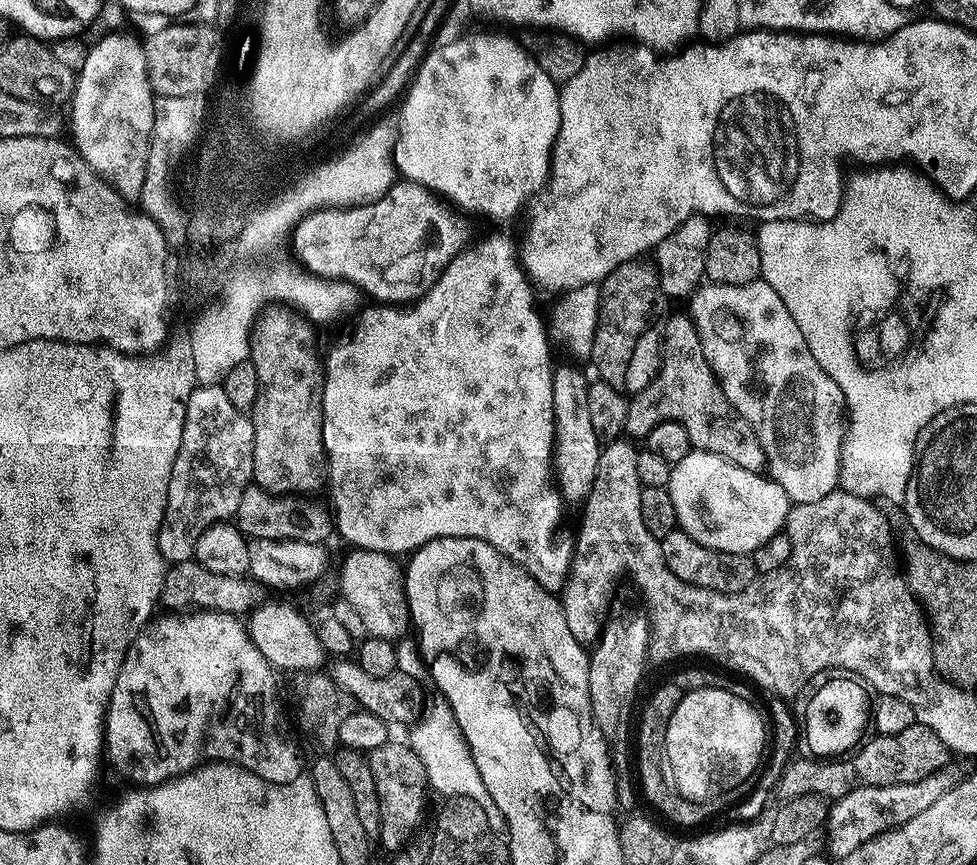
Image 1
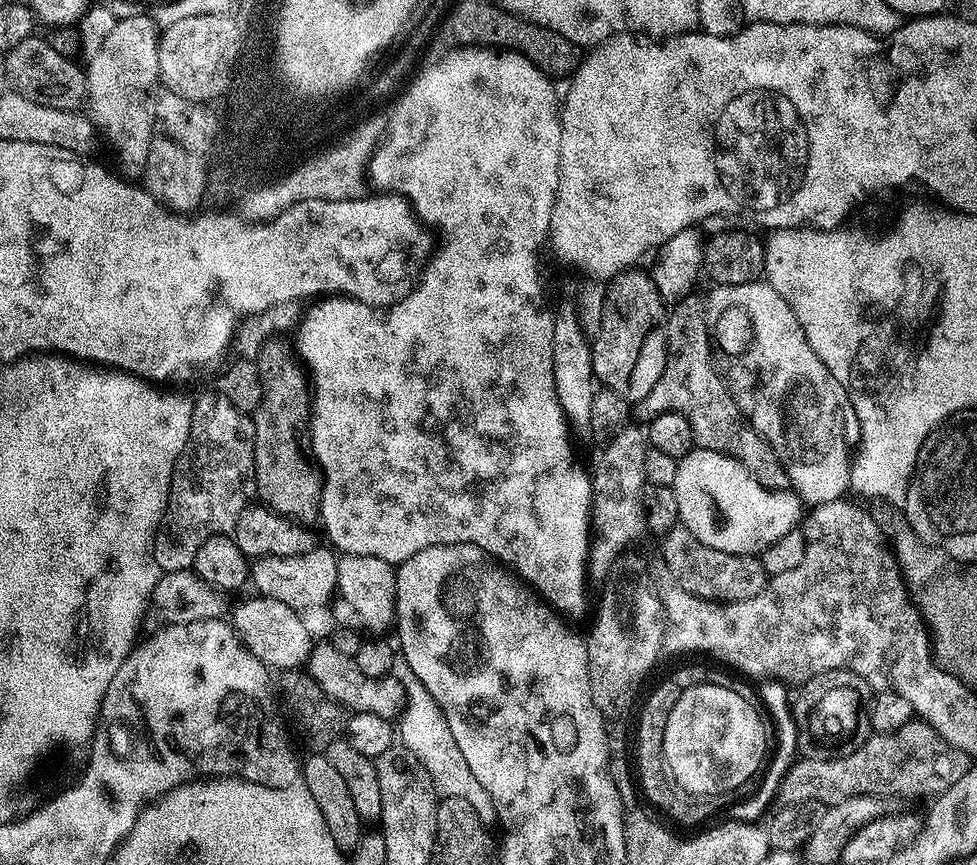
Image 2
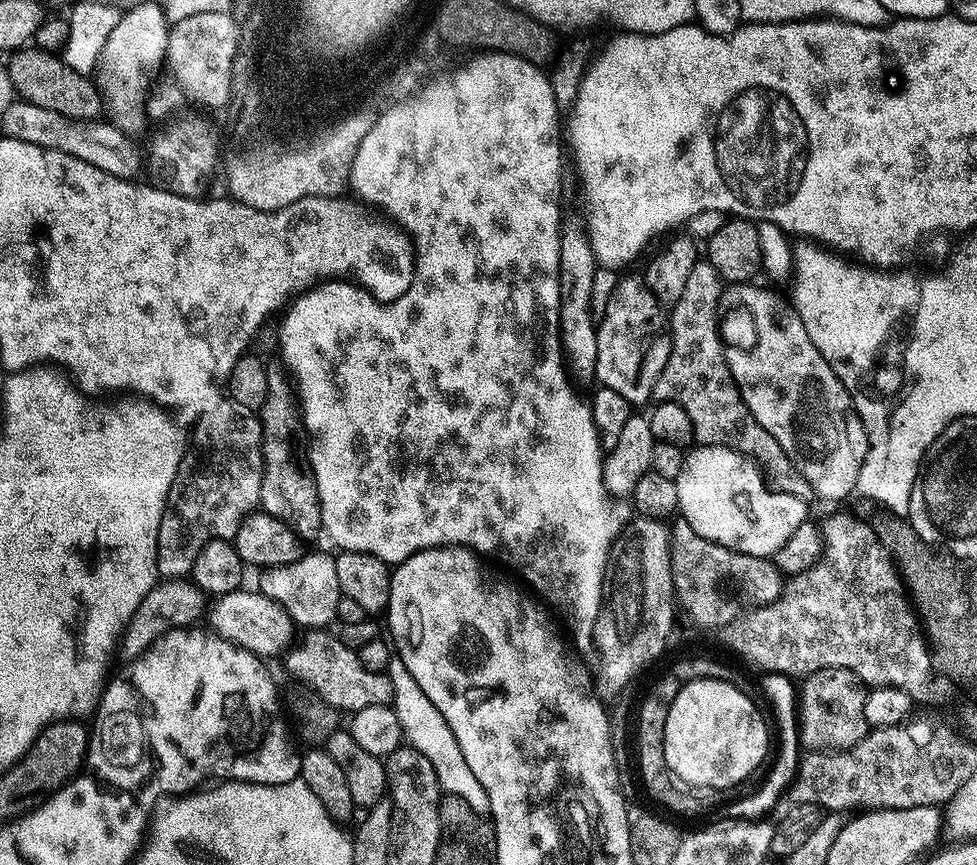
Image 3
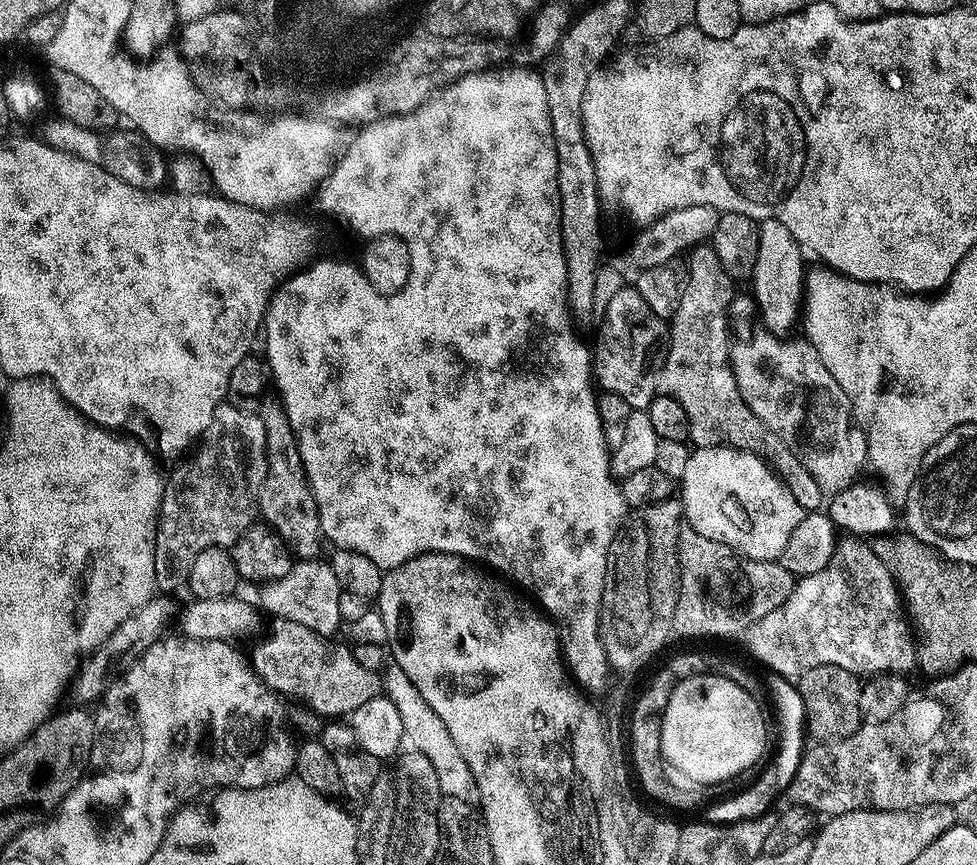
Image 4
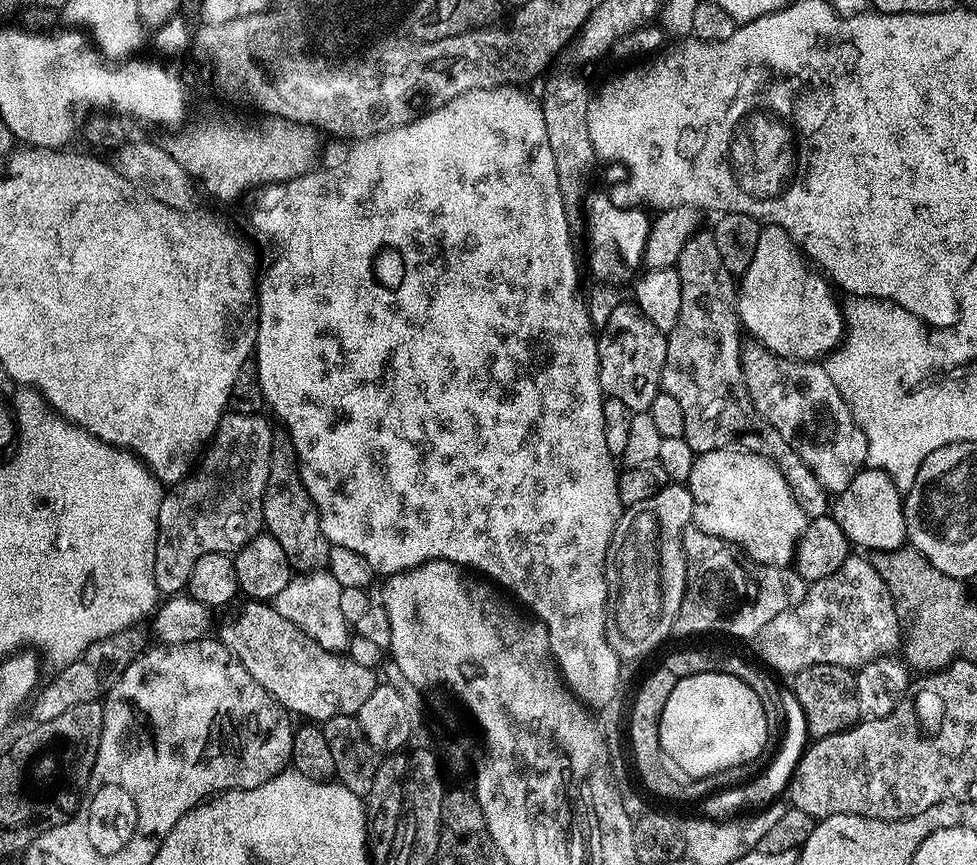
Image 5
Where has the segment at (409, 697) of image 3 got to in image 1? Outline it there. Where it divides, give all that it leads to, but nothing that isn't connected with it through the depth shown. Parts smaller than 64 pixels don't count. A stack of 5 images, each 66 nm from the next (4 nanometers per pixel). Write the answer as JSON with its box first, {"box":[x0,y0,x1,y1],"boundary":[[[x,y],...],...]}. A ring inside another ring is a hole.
{"box":[410,695,508,837],"boundary":[[[437,695],[435,699],[433,704],[431,701],[427,712],[410,728],[410,747],[422,762],[427,783],[441,792],[441,797],[465,796],[472,799],[485,812],[486,822],[490,822],[490,830],[494,830],[498,837],[507,837],[508,819],[504,817],[502,810],[498,810],[494,798],[490,796],[490,790],[486,790],[486,782],[482,782],[482,774],[478,774],[478,766],[474,766],[474,758],[460,732],[450,702],[442,695]]]}

